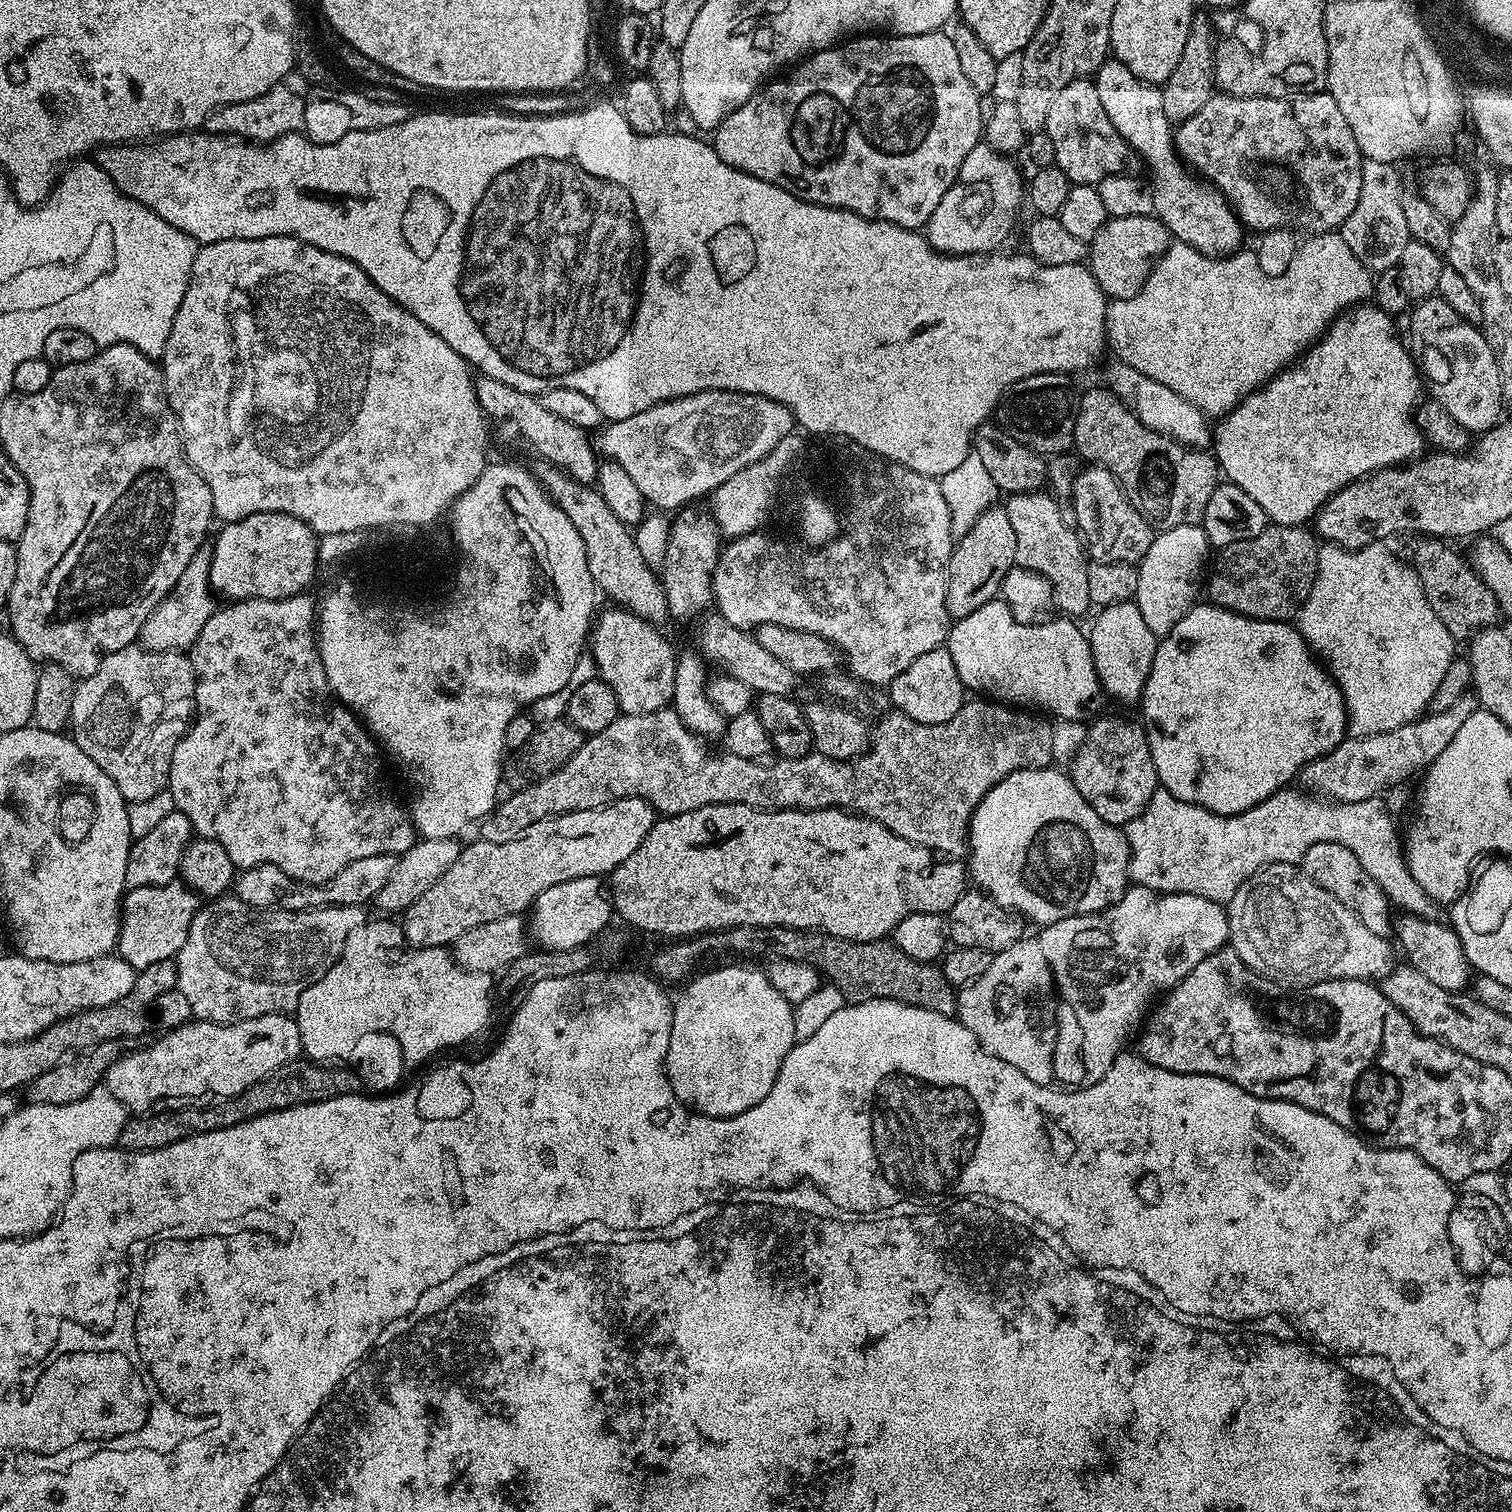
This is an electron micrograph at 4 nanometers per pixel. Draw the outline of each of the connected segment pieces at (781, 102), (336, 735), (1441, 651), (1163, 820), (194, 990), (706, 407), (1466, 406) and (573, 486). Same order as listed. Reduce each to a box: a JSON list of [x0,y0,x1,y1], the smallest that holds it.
[[714,31,982,229],[167,594,418,884],[1294,542,1457,736],[1126,787,1445,924],[174,894,366,1024],[598,390,794,510],[1408,298,1506,434],[538,462,669,626]]

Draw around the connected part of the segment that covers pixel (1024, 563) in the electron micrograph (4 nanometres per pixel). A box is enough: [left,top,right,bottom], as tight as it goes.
[1006,491,1093,618]

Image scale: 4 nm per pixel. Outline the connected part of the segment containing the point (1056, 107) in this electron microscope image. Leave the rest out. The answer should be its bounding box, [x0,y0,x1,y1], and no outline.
[1044,79,1130,185]

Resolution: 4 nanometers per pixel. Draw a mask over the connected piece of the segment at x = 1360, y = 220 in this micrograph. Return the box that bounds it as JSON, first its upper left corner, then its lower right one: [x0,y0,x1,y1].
[1340,160,1411,273]

